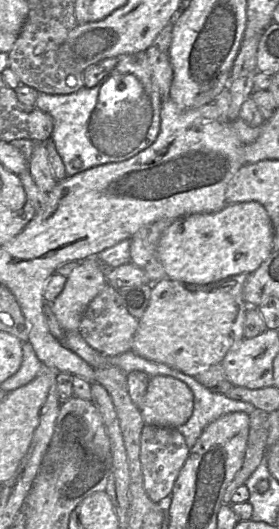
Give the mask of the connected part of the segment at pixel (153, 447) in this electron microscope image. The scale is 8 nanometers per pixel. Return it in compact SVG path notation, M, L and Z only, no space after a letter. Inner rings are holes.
M144 425L140 436L140 462L145 491L154 503L159 503L171 494L189 452L184 436L176 427Z

